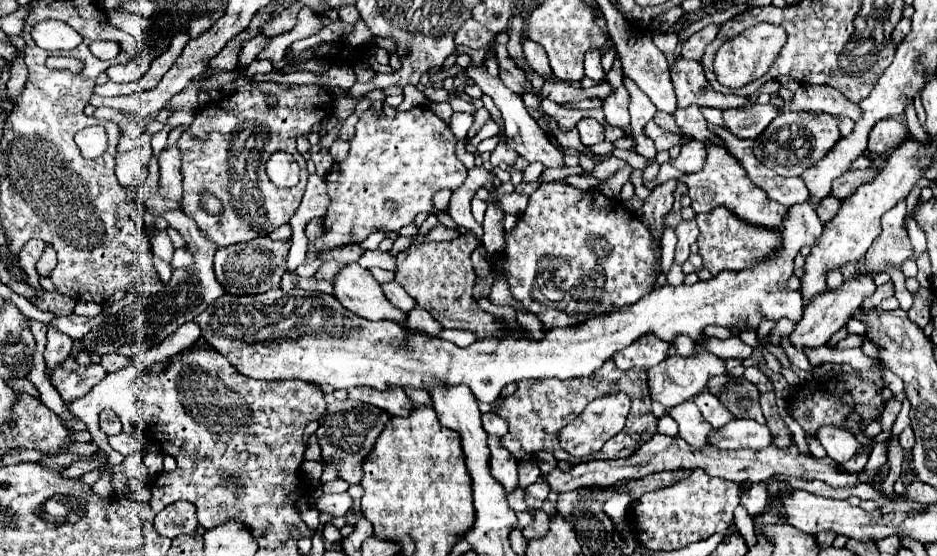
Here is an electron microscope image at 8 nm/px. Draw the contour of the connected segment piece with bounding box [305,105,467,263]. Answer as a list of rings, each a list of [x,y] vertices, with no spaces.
[[[417,105],[405,113],[397,113],[395,117],[375,115],[371,109],[363,111],[359,123],[355,125],[355,135],[349,141],[349,157],[335,163],[325,177],[331,205],[323,217],[323,235],[307,245],[305,263],[315,261],[325,251],[345,245],[359,245],[375,231],[399,231],[419,213],[431,211],[431,197],[435,191],[461,187],[467,177],[467,169],[455,155],[455,143],[457,139],[451,129],[427,105]]]

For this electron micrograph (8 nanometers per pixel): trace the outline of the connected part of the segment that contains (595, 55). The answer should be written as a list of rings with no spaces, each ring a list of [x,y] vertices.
[[[587,51],[585,67],[587,67],[587,75],[589,75],[589,77],[593,77],[593,75],[601,69],[601,57],[599,57],[599,51]]]

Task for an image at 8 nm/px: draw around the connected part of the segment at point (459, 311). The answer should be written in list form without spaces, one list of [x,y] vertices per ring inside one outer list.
[[[459,237],[453,241],[443,243],[421,243],[415,247],[409,247],[407,251],[401,251],[397,255],[397,283],[421,305],[425,311],[433,315],[435,321],[439,321],[447,329],[465,329],[465,313],[469,313],[467,329],[475,331],[477,339],[487,339],[487,335],[503,335],[503,327],[485,313],[481,307],[477,307],[477,301],[473,299],[473,267],[471,267],[471,245],[459,245]]]

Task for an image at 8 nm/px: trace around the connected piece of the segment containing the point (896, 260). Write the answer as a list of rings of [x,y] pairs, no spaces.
[[[905,199],[899,201],[885,217],[881,219],[883,231],[873,245],[873,253],[865,255],[865,269],[871,273],[881,273],[897,269],[903,261],[913,255],[907,231],[903,229],[903,219],[907,215]]]

